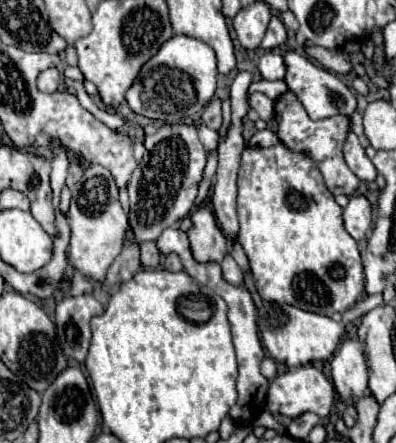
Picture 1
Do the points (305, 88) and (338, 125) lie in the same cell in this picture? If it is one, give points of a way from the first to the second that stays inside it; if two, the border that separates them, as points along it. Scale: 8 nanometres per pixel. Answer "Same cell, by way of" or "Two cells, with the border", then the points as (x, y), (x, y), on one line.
Two cells, with the border (288, 91), (293, 92), (296, 98), (302, 102), (308, 116), (312, 120), (330, 118), (338, 114), (350, 117)

